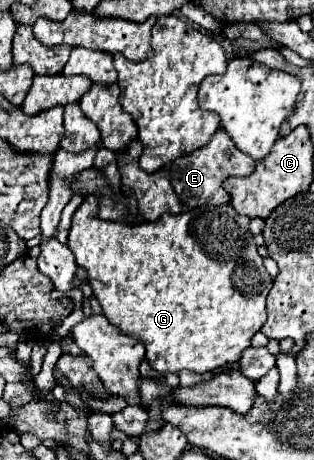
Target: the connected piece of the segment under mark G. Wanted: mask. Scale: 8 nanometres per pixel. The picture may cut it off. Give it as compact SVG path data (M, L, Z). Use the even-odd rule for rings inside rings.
M89 194L85 196L83 204L77 208L75 216L73 216L73 224L71 224L71 232L69 232L69 242L67 246L71 248L71 252L75 254L75 260L79 266L87 268L87 280L93 288L93 294L97 296L103 314L107 316L107 320L117 326L123 334L137 338L143 346L145 346L145 358L149 360L149 364L157 370L157 372L179 372L179 370L191 370L197 374L203 372L213 372L225 364L235 364L237 358L241 356L241 352L251 344L251 336L255 332L261 330L263 322L267 320L267 312L265 312L265 298L267 292L271 290L271 276L263 266L263 260L257 252L257 246L253 242L253 234L249 232L249 218L241 216L233 210L231 204L223 204L223 206L201 206L201 208L193 208L175 216L167 216L163 214L157 222L149 222L149 224L123 224L123 222L109 222L109 220L101 220L99 216L99 196Z

